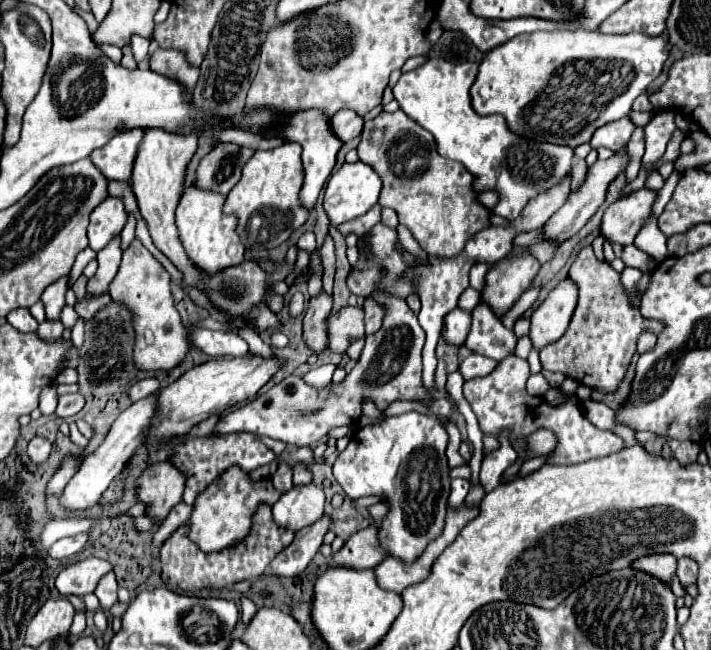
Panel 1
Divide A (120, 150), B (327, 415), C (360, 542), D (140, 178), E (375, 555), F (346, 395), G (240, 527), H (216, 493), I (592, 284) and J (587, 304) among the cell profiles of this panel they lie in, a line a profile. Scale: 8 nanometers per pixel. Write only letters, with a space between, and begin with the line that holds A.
A
B F
C E
D
G H
I J

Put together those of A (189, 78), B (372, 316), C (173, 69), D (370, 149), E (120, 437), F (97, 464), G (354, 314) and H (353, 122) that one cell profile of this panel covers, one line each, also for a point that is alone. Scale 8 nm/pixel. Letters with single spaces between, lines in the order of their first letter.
A C
B
D
E F
G
H

